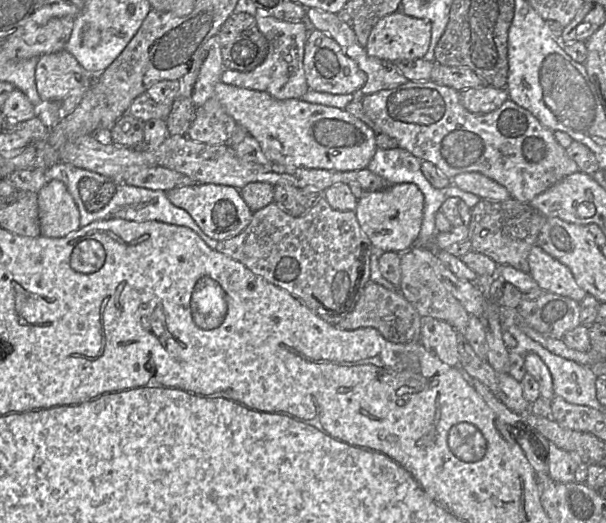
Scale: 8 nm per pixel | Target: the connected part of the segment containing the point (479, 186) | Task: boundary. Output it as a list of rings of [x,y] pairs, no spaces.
[[[477,172],[458,174],[452,179],[452,184],[483,200],[506,201],[511,198],[504,186]]]

